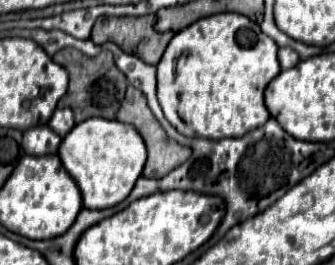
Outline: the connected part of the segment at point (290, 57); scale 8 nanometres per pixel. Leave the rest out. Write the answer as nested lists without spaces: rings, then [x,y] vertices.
[[[279,48],[279,62],[281,62],[281,70],[289,70],[291,66],[297,66],[299,62],[299,56],[295,50],[291,48]]]

